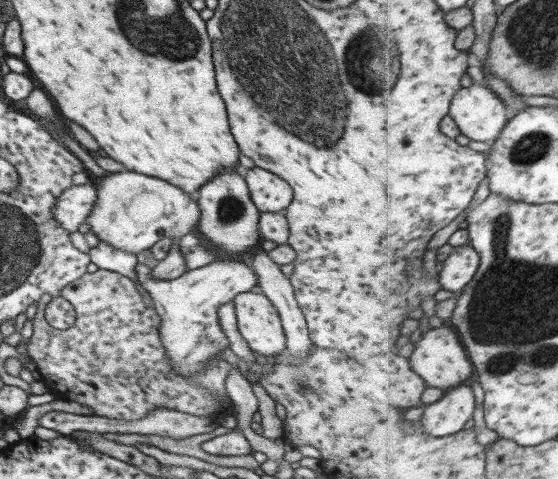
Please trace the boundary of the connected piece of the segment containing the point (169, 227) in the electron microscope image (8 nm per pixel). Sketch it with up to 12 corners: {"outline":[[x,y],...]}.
{"outline":[[135,171],[103,175],[84,222],[133,256],[192,233],[193,194]]}

